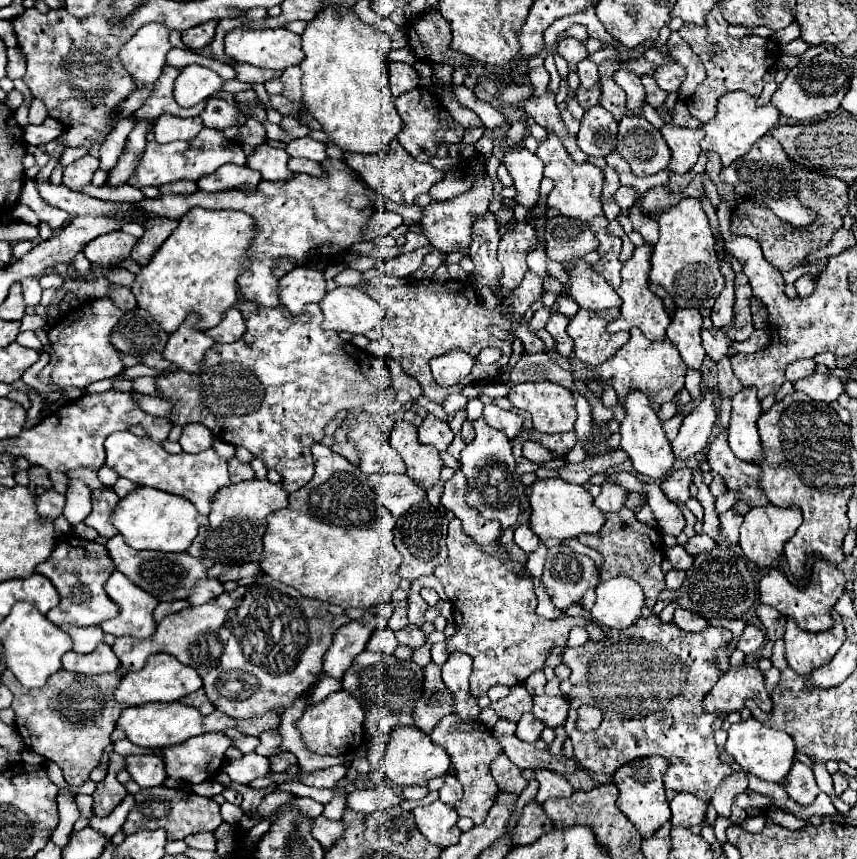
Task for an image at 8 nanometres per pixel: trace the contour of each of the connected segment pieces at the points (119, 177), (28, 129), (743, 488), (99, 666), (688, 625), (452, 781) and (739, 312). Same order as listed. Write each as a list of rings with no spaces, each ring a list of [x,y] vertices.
[[[134,122],[134,130],[128,136],[124,154],[118,158],[118,164],[110,170],[104,186],[116,188],[116,186],[128,184],[128,180],[132,178],[132,174],[136,172],[136,168],[138,168],[138,164],[142,160],[142,154],[144,154],[144,148],[146,148],[146,134],[150,130],[152,130],[150,124],[138,124],[138,122]]]
[[[48,116],[42,124],[26,126],[24,128],[23,140],[28,144],[38,146],[42,142],[54,140],[58,134],[62,134],[62,124],[58,124],[58,120]]]
[[[720,432],[714,438],[714,442],[708,446],[706,458],[710,462],[712,472],[722,476],[726,488],[730,492],[738,492],[740,500],[746,502],[750,508],[768,504],[766,496],[758,488],[758,476],[760,476],[758,464],[736,458],[728,446],[726,432]]]
[[[100,644],[92,654],[76,654],[68,652],[62,658],[62,668],[68,672],[80,672],[80,674],[102,674],[102,672],[114,672],[120,666],[120,660],[112,652],[108,644]]]
[[[676,608],[674,612],[674,624],[686,632],[700,632],[704,628],[708,628],[708,620],[704,620],[702,616],[698,614],[692,614],[690,610],[684,610],[684,608]]]
[[[448,772],[444,776],[444,786],[440,788],[440,800],[454,806],[460,798],[462,798],[462,784],[458,782],[458,778],[454,774]]]
[[[736,274],[736,304],[734,304],[734,312],[736,312],[736,322],[732,326],[722,328],[732,340],[742,342],[746,340],[752,332],[754,332],[754,322],[752,322],[752,314],[750,314],[750,284],[748,278],[744,274]]]

